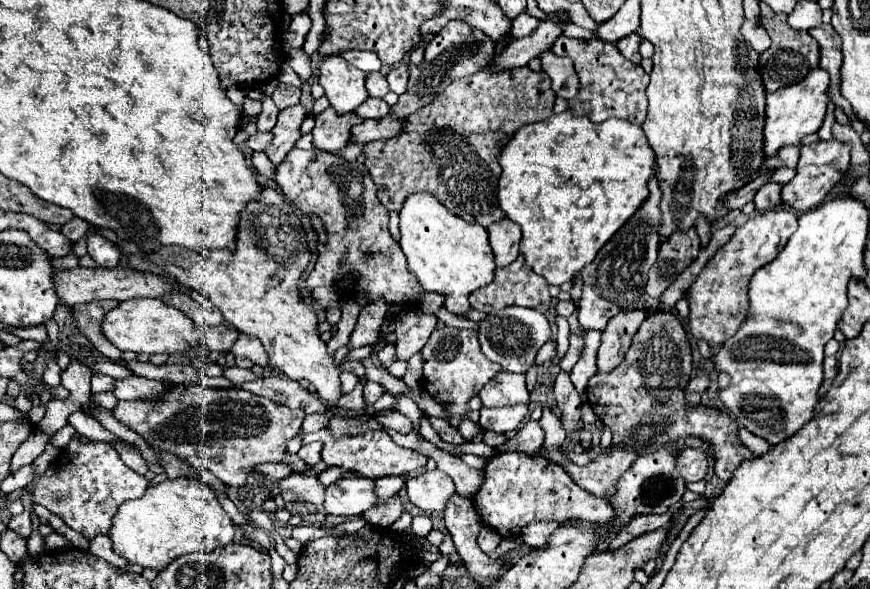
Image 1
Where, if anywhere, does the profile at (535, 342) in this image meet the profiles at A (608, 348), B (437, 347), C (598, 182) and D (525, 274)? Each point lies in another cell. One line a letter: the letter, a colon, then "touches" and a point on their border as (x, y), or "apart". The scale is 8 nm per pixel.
A: apart
B: touches (484, 353)
C: apart
D: touches (517, 305)

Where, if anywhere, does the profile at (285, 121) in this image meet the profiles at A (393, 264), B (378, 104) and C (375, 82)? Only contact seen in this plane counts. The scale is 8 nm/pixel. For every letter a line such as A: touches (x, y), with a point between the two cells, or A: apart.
A: touches (286, 155)
B: apart
C: apart

